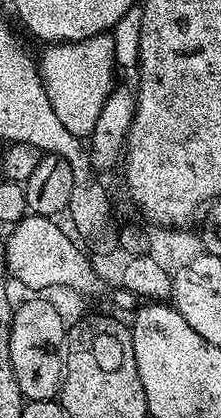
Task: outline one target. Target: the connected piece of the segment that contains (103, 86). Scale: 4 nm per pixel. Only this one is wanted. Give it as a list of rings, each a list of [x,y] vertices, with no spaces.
[[[97,34],[79,42],[56,42],[43,50],[46,51],[43,52],[42,59],[37,59],[36,67],[53,112],[56,112],[57,119],[72,135],[83,140],[89,139],[92,128],[96,128],[100,108],[104,108],[104,100],[108,100],[110,91],[116,86],[111,35]]]

